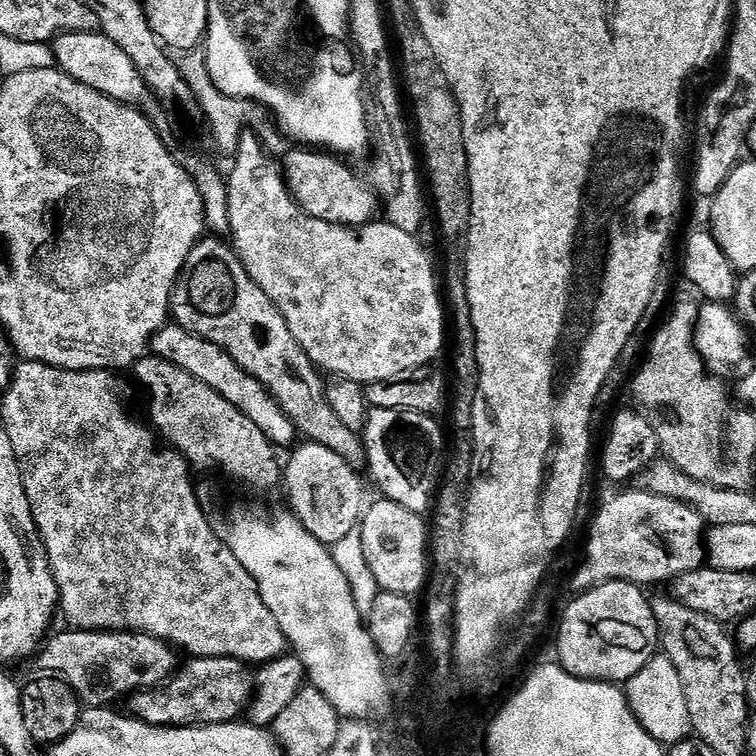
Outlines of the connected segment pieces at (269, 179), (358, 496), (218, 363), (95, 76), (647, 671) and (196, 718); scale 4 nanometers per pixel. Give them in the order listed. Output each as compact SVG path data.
M244 134L240 145L231 161L232 173L227 173L228 181L228 201L230 202L230 240L236 252L240 255L245 270L266 290L266 294L278 306L282 318L286 318L286 326L290 326L290 334L302 346L302 350L312 359L317 369L334 376L345 376L351 380L356 380L363 386L373 384L379 380L395 380L407 377L415 373L417 368L423 368L436 362L440 356L440 351L444 348L444 322L446 326L446 304L442 299L442 288L436 285L436 268L432 265L430 257L424 253L424 248L419 244L417 237L397 228L387 222L373 222L360 227L345 226L342 224L331 224L322 222L310 214L306 214L294 202L294 198L288 193L288 187L284 185L284 174L279 163L276 164L268 157L266 149L260 145L260 140L256 136Z
M312 441L299 443L292 451L293 454L284 466L284 491L290 502L289 509L299 518L308 533L318 538L323 544L333 546L342 540L346 534L353 531L361 519L364 501L362 502L362 482L357 469L349 466L345 459Z
M169 322L153 334L150 352L160 360L172 361L186 370L186 374L198 378L198 382L206 382L210 390L218 390L218 394L222 394L222 398L226 398L230 406L238 406L238 410L242 410L242 414L246 414L246 418L250 418L250 422L254 422L254 426L258 426L258 430L262 430L262 434L266 434L268 441L275 444L277 449L284 450L287 444L292 446L297 443L296 427L290 422L290 418L286 418L282 406L278 406L266 386L262 386L258 378L246 374L246 370L242 370L242 366L238 366L238 362L234 362L234 358L230 358L230 354L226 354L222 346L214 346L214 342L194 334L189 328Z
M62 32L51 41L52 53L56 55L56 67L70 78L98 90L104 96L122 100L133 106L153 103L154 97L148 83L138 74L138 66L130 62L126 50L118 46L103 32Z
M663 654L653 655L634 678L626 682L626 695L630 710L638 718L638 722L658 743L665 746L679 744L690 736L688 711L686 710L686 693L682 690L682 678L678 678L678 670L674 670L674 662Z
M198 656L172 673L163 684L127 697L127 711L147 724L163 728L194 728L201 724L231 724L245 711L254 687L249 665L234 658Z

